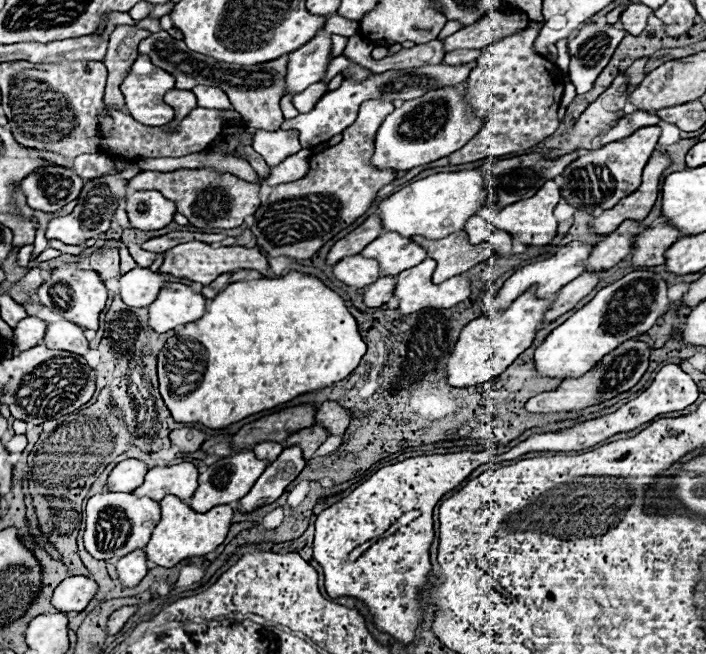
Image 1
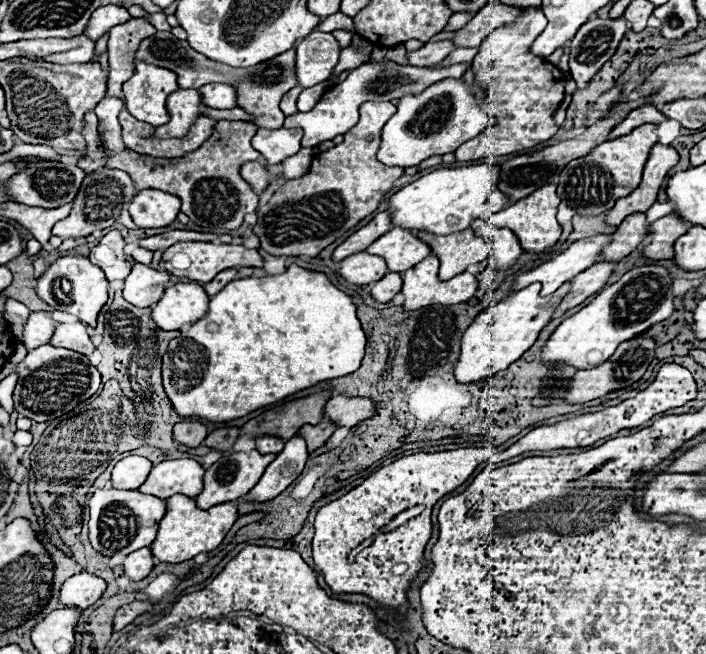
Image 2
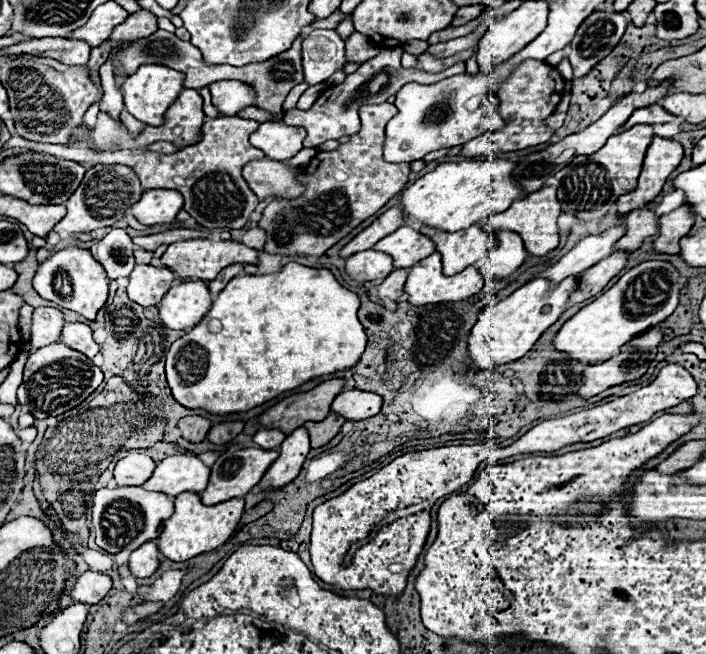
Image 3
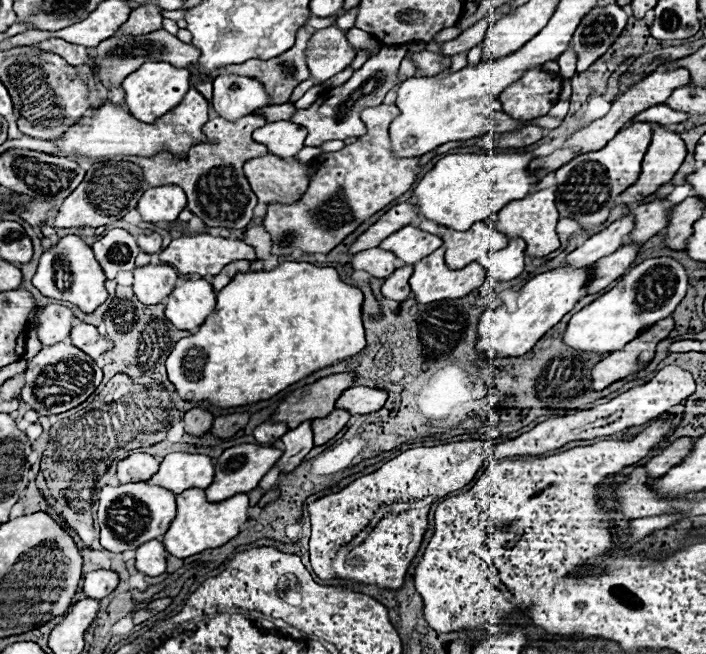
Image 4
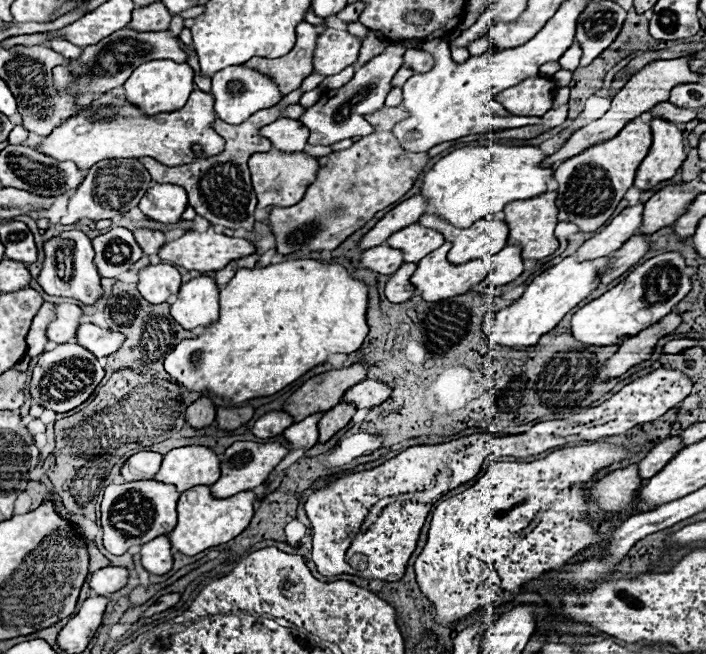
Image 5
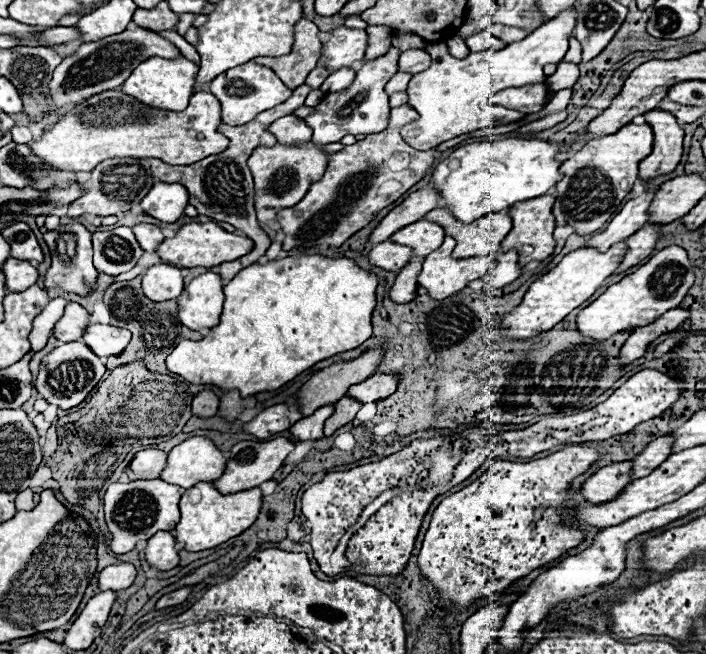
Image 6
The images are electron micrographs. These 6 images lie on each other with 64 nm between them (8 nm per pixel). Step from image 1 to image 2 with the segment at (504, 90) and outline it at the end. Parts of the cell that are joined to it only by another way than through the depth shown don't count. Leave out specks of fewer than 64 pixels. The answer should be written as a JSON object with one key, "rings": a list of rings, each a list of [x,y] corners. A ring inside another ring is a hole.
{"rings":[[[522,8],[520,16],[512,24],[492,30],[490,36],[484,40],[484,44],[480,46],[480,52],[472,60],[474,78],[486,90],[488,96],[486,96],[484,108],[486,108],[486,112],[490,112],[496,118],[496,122],[486,132],[476,136],[474,140],[468,140],[466,144],[462,144],[456,150],[456,160],[466,162],[466,160],[480,160],[480,158],[490,155],[502,156],[522,152],[526,148],[546,142],[548,138],[552,138],[558,132],[558,126],[554,124],[552,116],[564,98],[564,74],[560,80],[560,70],[556,66],[552,66],[550,62],[544,62],[538,56],[528,56],[528,48],[530,48],[532,40],[536,40],[536,36],[546,28],[546,22],[548,20],[546,20],[542,8]]]}

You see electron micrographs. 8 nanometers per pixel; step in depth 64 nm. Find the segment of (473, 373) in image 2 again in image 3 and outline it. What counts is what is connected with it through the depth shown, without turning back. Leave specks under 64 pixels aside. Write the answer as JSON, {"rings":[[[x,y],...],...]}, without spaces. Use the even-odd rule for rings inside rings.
{"rings":[[[568,276],[558,282],[550,290],[548,278],[534,278],[518,288],[514,294],[504,298],[502,302],[490,304],[482,314],[480,320],[474,324],[468,348],[470,348],[470,366],[472,370],[486,370],[496,364],[508,364],[522,358],[560,316],[566,312],[570,294],[578,288],[578,276]]]}

